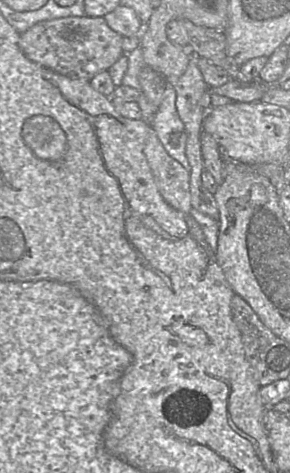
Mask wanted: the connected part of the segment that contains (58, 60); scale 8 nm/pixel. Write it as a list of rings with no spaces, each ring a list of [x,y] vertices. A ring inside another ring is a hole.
[[[70,16],[36,23],[20,34],[19,47],[29,60],[45,68],[72,79],[90,81],[124,55],[122,39],[103,17]]]

